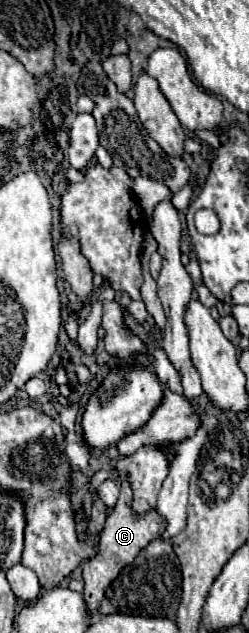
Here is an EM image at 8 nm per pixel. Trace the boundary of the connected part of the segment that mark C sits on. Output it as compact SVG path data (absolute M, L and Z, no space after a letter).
M122 481L122 489L120 489L120 497L118 497L118 503L114 505L112 513L106 517L106 523L104 523L104 529L100 533L100 541L98 541L98 557L92 557L90 561L84 561L82 563L82 577L84 577L84 601L86 601L86 607L88 607L88 615L92 617L102 599L104 599L104 591L106 587L118 577L118 573L130 565L136 555L154 539L158 539L162 535L162 529L164 529L164 521L162 517L158 517L156 511L148 511L146 515L142 517L136 517L132 513L132 507L130 507L130 501L132 501L132 489L130 489L130 483L128 481Z

